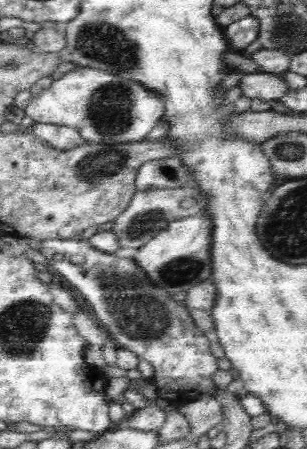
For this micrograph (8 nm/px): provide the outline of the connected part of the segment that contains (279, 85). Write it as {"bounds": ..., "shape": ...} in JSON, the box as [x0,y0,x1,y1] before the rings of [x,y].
{"bounds":[237,72,289,100],"shape":[[[257,72],[243,76],[237,86],[241,89],[242,96],[252,100],[280,100],[289,90],[284,79],[284,75]]]}

